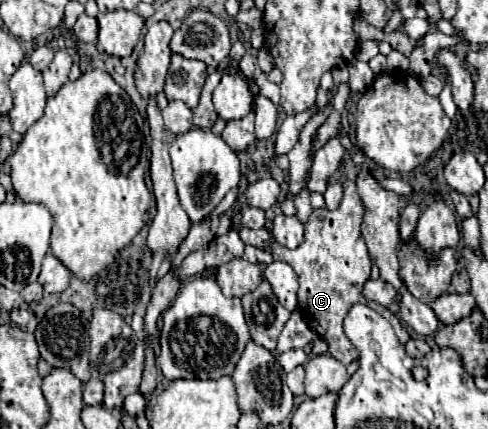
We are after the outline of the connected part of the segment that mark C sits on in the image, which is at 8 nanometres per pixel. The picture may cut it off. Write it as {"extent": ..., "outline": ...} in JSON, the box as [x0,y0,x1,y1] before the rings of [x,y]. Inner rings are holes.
{"extent":[271,180,409,364],"outline":[[[347,180],[343,184],[343,200],[337,210],[329,212],[327,208],[313,210],[309,216],[309,222],[305,224],[305,240],[295,250],[289,250],[277,242],[271,244],[271,254],[275,260],[287,262],[299,280],[299,308],[305,322],[311,330],[315,330],[323,340],[329,344],[329,354],[337,358],[343,364],[349,364],[357,360],[357,350],[351,344],[347,336],[343,336],[343,318],[351,310],[353,304],[365,304],[379,312],[385,320],[391,320],[391,326],[395,328],[395,334],[401,344],[409,340],[409,334],[405,326],[381,304],[365,300],[361,294],[361,286],[369,280],[371,272],[371,258],[365,246],[365,240],[361,236],[361,222],[363,222],[363,204],[357,194],[355,198],[355,182]]]}

